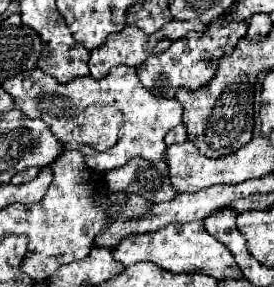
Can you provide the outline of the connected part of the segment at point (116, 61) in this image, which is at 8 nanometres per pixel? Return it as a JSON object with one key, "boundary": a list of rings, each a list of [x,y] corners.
{"boundary":[[[174,21],[174,23],[168,23],[166,27],[162,27],[162,31],[156,31],[154,35],[146,35],[142,29],[134,27],[134,25],[128,25],[124,31],[116,33],[116,35],[110,35],[106,39],[106,43],[102,43],[102,47],[96,47],[90,51],[90,61],[88,61],[88,67],[90,67],[90,75],[94,79],[102,79],[112,67],[116,65],[128,65],[128,67],[138,67],[140,63],[144,63],[150,55],[160,55],[162,51],[166,51],[166,47],[170,47],[170,43],[174,43],[176,39],[184,37],[188,31],[194,31],[194,27],[188,23],[188,21]]]}

